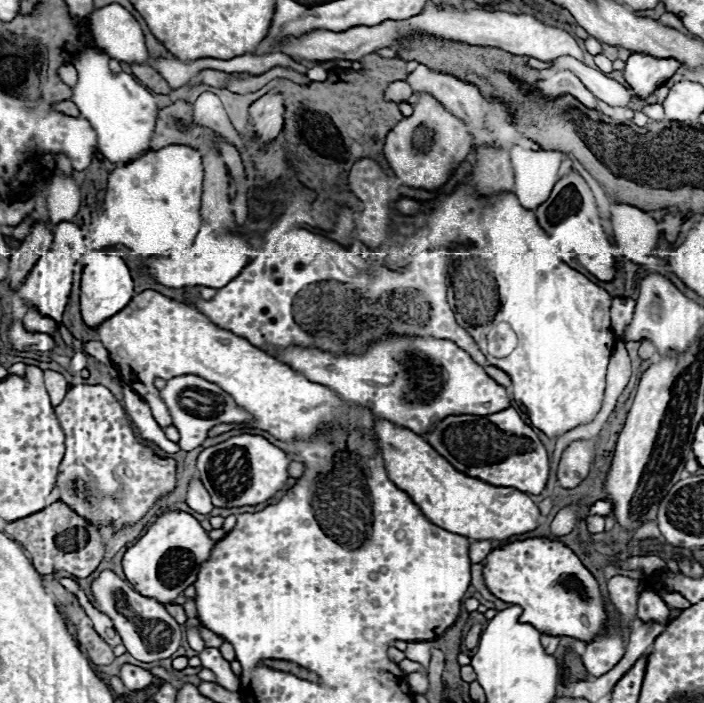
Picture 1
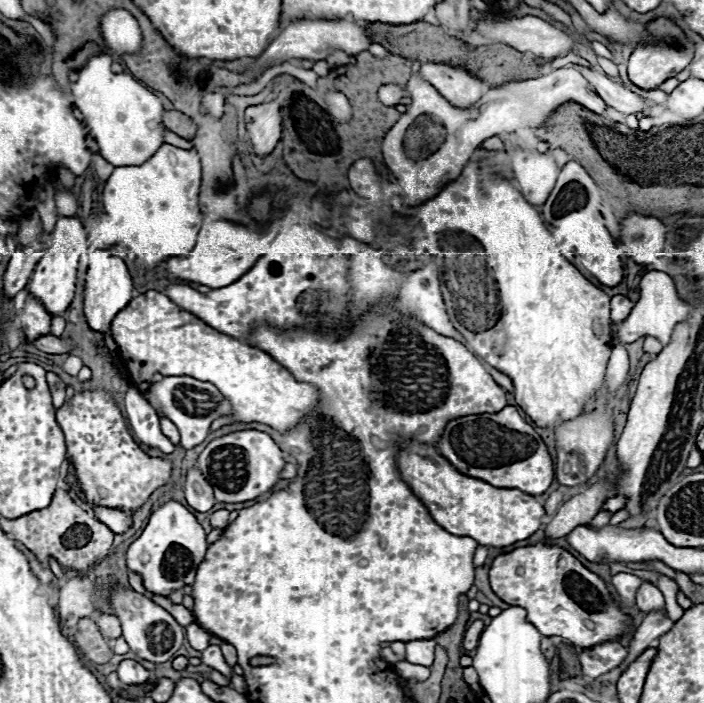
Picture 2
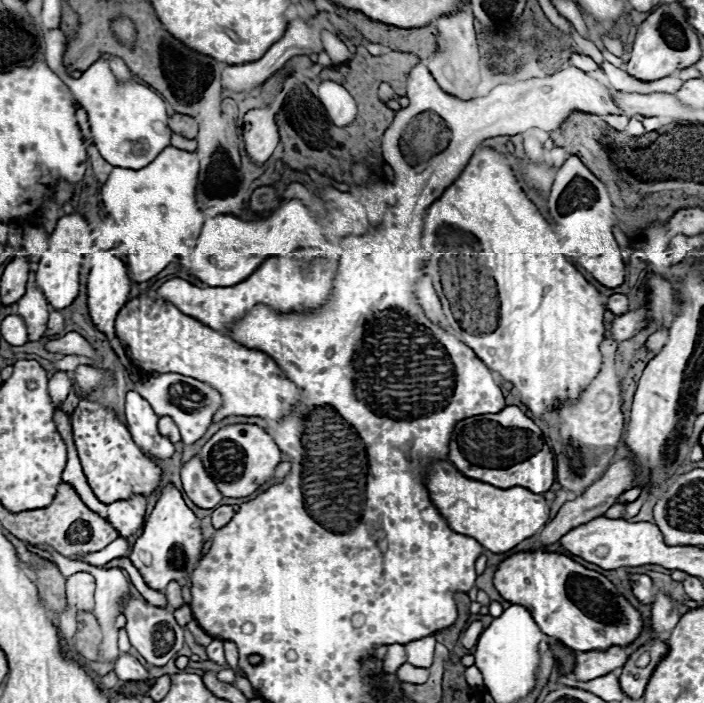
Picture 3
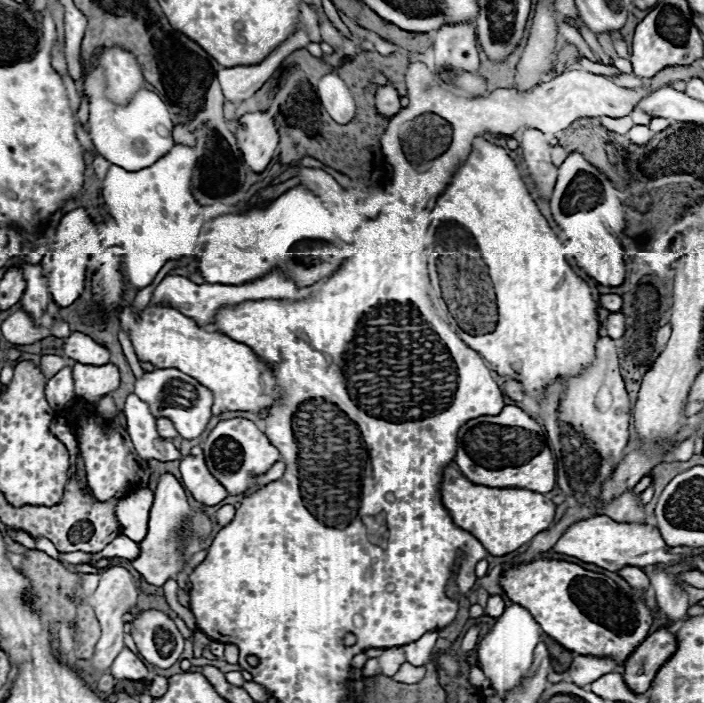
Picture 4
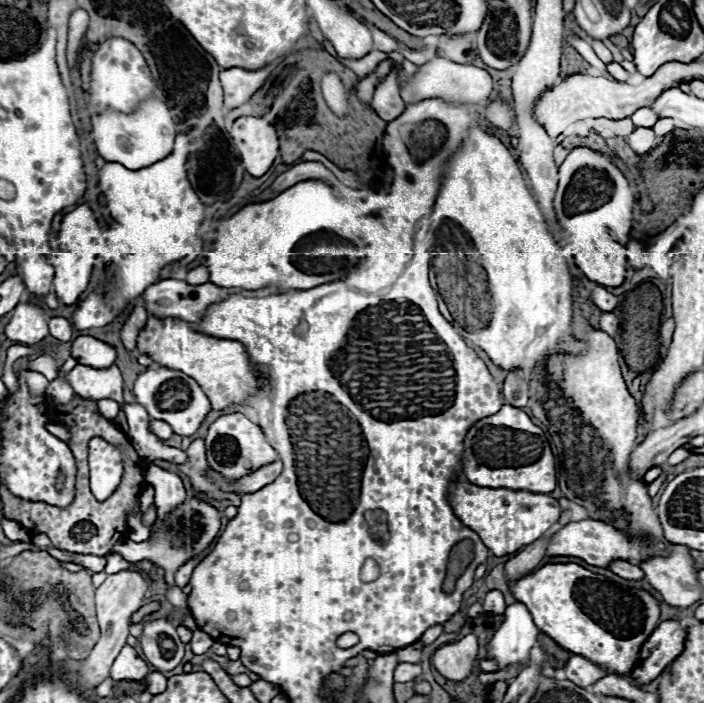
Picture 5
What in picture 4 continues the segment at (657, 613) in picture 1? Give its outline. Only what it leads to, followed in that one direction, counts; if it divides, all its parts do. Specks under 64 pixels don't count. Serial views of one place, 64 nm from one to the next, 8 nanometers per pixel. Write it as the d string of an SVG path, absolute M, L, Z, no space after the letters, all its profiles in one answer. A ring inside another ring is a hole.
M624 566L624 568L620 568L620 570L618 570L618 574L620 574L628 584L632 584L634 588L646 590L646 588L650 586L648 576L646 576L640 568L636 568L636 566Z

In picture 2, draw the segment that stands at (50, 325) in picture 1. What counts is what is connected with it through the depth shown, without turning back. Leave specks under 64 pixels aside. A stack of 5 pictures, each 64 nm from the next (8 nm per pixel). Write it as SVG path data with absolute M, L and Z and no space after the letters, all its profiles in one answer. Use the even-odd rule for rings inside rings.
M28 294L24 308L20 312L20 324L22 324L26 338L36 340L40 336L50 334L50 318L52 318L52 314L46 312L42 302L36 296Z

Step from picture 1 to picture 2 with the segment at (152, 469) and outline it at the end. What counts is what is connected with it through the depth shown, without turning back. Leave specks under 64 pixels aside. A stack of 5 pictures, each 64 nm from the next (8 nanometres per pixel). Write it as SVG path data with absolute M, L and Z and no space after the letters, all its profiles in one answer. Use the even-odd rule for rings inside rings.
M76 392L70 404L56 410L56 420L66 434L68 460L74 462L82 492L90 502L108 508L140 510L150 494L168 482L172 462L148 456L134 442L122 412L106 392Z

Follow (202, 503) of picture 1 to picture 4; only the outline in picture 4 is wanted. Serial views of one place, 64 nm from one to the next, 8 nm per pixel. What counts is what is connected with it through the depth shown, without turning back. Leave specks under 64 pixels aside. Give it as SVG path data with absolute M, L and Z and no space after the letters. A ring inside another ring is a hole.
M194 446L190 454L182 458L180 472L182 472L184 486L204 506L214 506L222 502L226 496L230 496L226 488L208 472L206 462L204 462L204 452L200 446Z

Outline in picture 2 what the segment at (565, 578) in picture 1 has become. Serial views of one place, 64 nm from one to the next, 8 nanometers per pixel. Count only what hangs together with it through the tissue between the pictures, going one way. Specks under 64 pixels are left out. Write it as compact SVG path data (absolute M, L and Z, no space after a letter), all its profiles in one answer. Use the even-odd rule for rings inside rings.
M534 544L498 556L490 568L492 590L508 604L528 610L528 620L544 636L562 636L580 648L620 640L634 630L634 620L608 584L558 546Z

